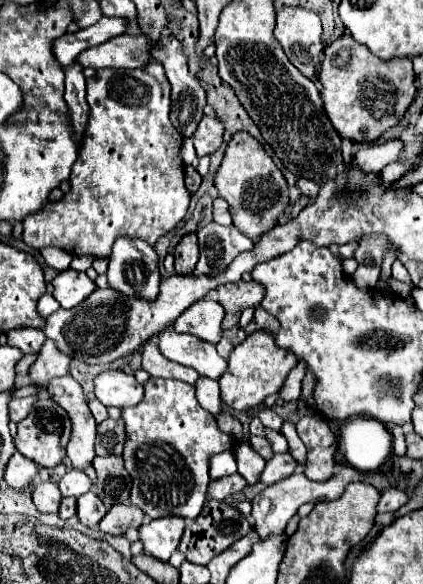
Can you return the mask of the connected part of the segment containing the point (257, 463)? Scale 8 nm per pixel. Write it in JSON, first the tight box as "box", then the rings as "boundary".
{"box":[234,442,266,484],"boundary":[[[240,442],[234,450],[234,456],[238,462],[238,472],[248,480],[248,484],[256,484],[266,460],[248,442]]]}

